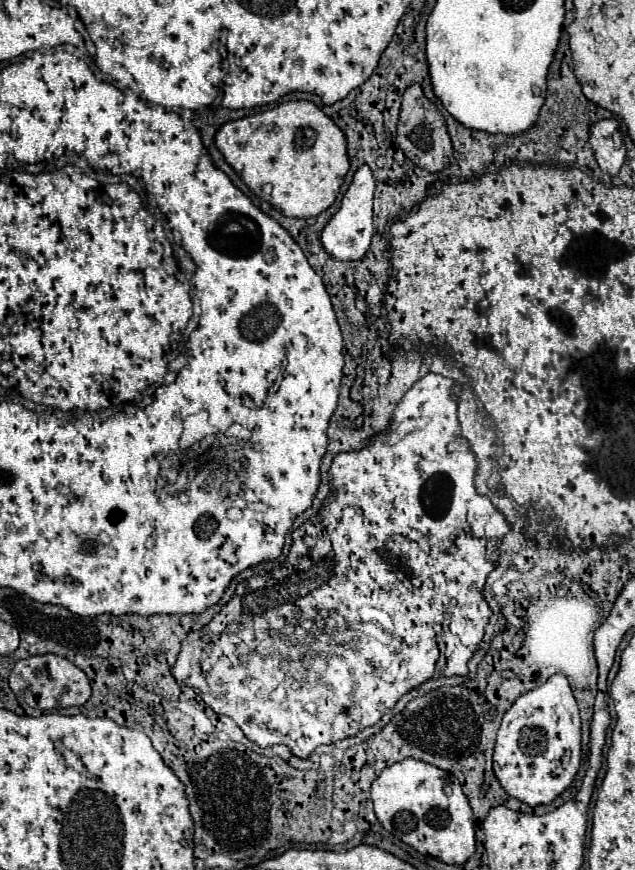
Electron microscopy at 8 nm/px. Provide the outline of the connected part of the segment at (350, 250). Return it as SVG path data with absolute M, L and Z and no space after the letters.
M360 166L354 174L350 188L346 190L346 194L342 198L340 210L332 216L332 220L326 224L326 228L322 232L322 244L330 256L334 256L338 260L360 260L366 254L370 240L374 236L374 228L372 228L372 196L374 196L374 192L375 180L372 178L370 168Z

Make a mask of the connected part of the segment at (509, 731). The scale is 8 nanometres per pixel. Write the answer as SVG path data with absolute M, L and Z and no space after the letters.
M554 674L542 686L522 694L504 714L494 746L494 774L502 788L528 806L550 804L578 772L580 724L580 710L566 676Z

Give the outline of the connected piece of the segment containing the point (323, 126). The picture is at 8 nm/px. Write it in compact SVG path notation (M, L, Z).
M310 100L282 102L276 108L226 122L216 134L216 146L226 156L228 164L242 176L248 188L261 188L261 198L280 208L284 216L294 218L312 218L332 206L344 176L350 170L346 134Z

